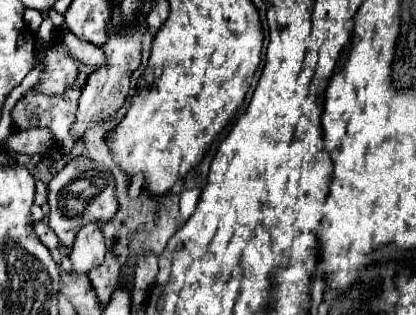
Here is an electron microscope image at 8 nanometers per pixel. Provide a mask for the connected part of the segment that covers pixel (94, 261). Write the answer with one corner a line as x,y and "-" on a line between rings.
89,223
89,227
83,227
79,233
77,233
77,243
73,243
71,247
71,253
69,253
69,259
73,263
73,273
89,273
93,267
99,267
103,263
103,257
105,257
105,239
103,239
103,233
99,229
97,223

